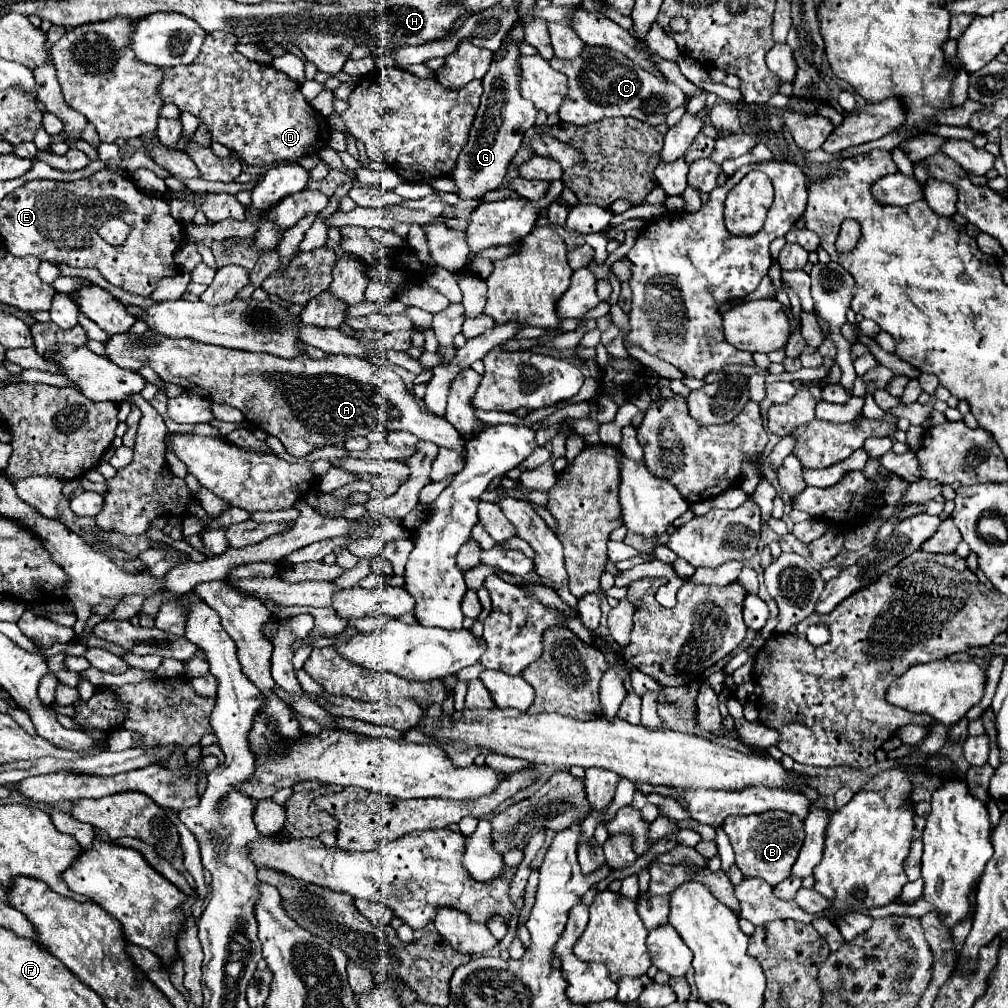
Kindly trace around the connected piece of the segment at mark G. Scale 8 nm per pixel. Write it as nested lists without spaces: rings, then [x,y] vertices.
[[[505,43],[505,57],[501,61],[493,61],[485,79],[483,79],[483,95],[481,95],[481,105],[477,109],[475,121],[469,131],[469,141],[463,147],[461,155],[457,157],[457,165],[451,173],[451,179],[457,187],[459,203],[453,205],[453,211],[445,217],[445,225],[455,231],[465,231],[469,225],[469,215],[475,211],[475,207],[483,201],[485,193],[497,191],[503,185],[505,173],[513,157],[517,155],[523,135],[527,129],[535,125],[535,115],[537,109],[533,103],[521,97],[517,79],[517,59],[519,55],[519,45],[517,43]]]

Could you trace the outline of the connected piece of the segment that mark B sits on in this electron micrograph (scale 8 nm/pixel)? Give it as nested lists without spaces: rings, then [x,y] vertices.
[[[765,811],[759,815],[745,817],[729,817],[723,823],[723,831],[727,833],[731,847],[735,851],[735,863],[745,877],[757,877],[767,881],[771,887],[781,883],[791,875],[791,867],[799,855],[801,843],[805,839],[803,821],[785,811]]]

